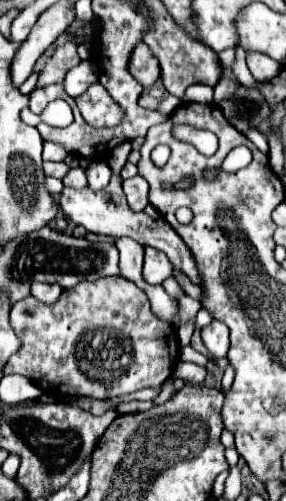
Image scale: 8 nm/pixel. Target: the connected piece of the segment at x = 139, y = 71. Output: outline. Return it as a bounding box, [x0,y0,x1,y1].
[130,42,160,86]

